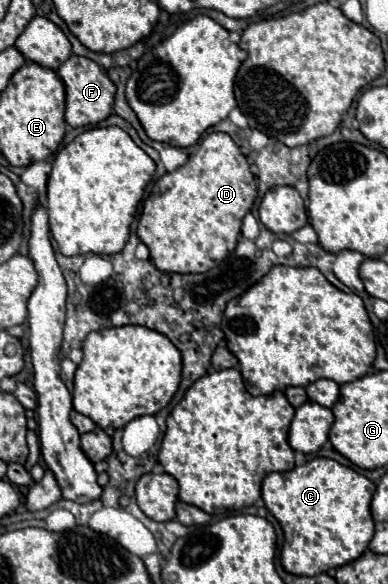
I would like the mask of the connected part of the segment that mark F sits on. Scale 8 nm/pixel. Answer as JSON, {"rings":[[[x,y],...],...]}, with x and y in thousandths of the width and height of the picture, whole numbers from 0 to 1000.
{"rings":[[[186,94],[170,108],[155,111],[155,118],[144,125],[160,135],[165,152],[170,152],[170,211],[180,217],[247,214],[289,193],[299,149],[289,146],[289,139],[268,125],[268,118],[258,111],[247,111],[237,101]]]}

